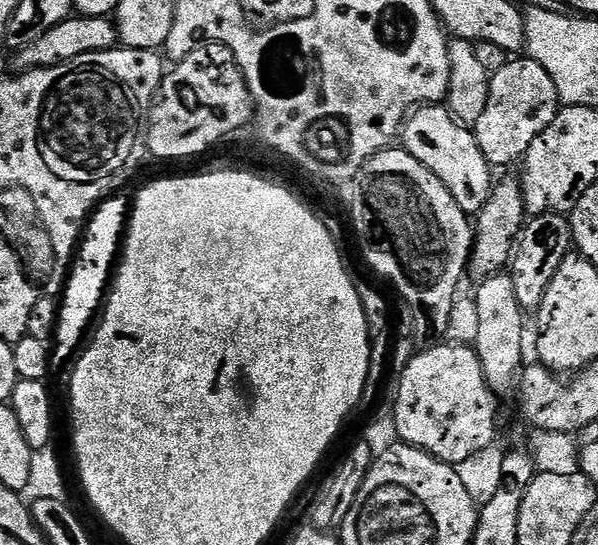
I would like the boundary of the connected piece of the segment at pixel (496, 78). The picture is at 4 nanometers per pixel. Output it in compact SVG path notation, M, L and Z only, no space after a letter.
M513 57L507 65L503 65L503 69L492 72L489 83L487 105L475 126L479 149L483 149L483 157L487 157L494 169L509 167L512 163L520 164L535 137L542 135L547 125L555 121L559 110L555 81L551 81L551 73L547 73L547 69L534 59Z

